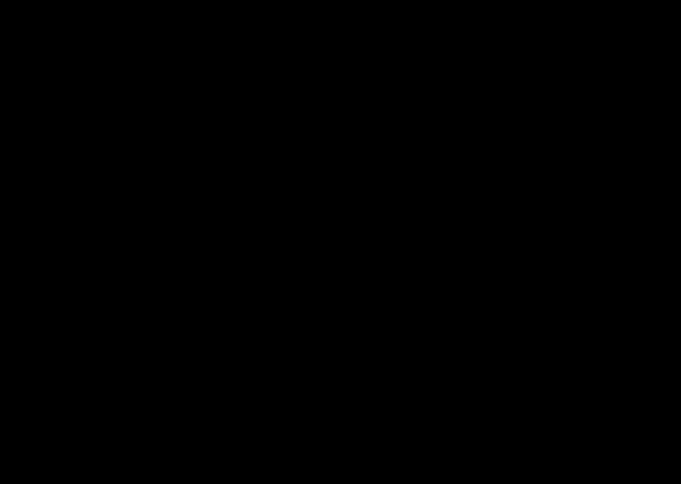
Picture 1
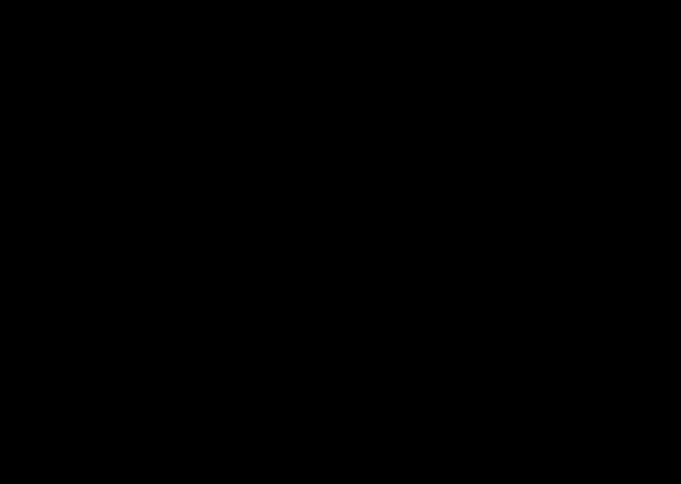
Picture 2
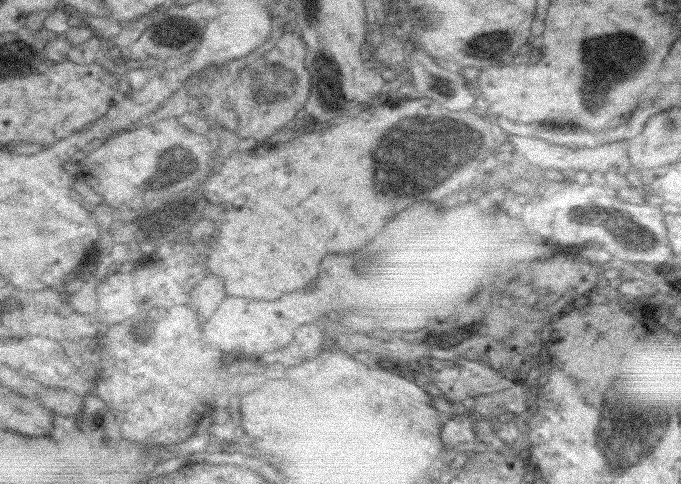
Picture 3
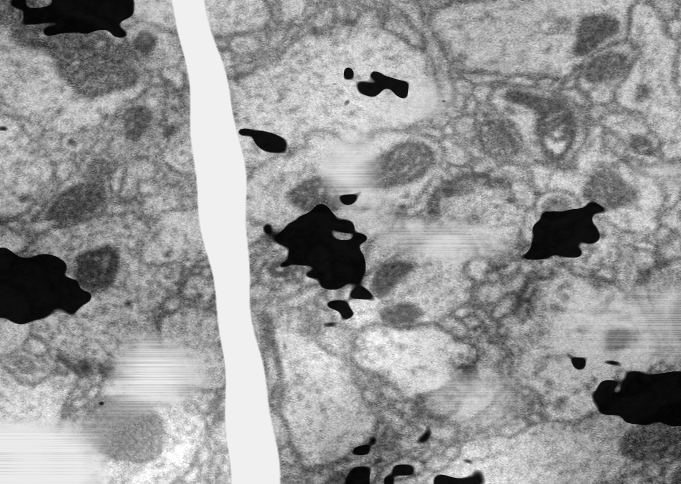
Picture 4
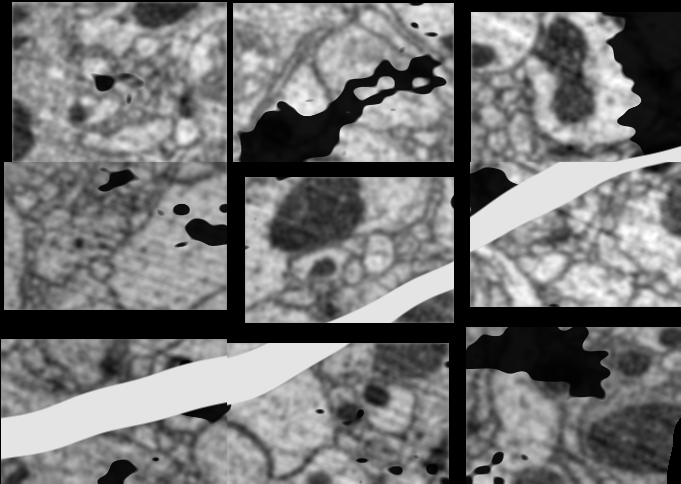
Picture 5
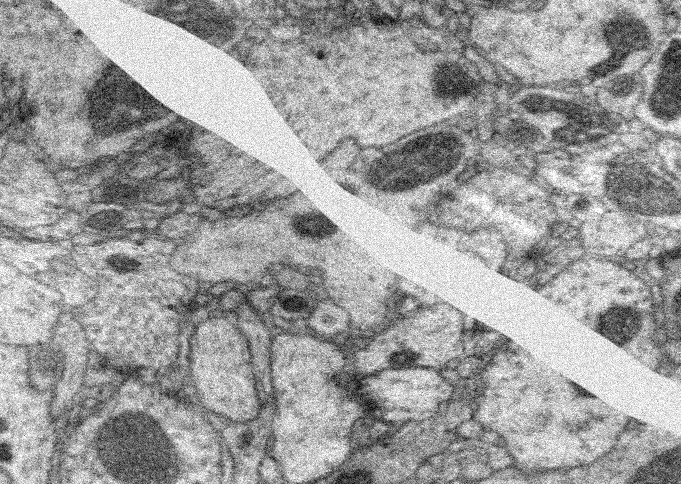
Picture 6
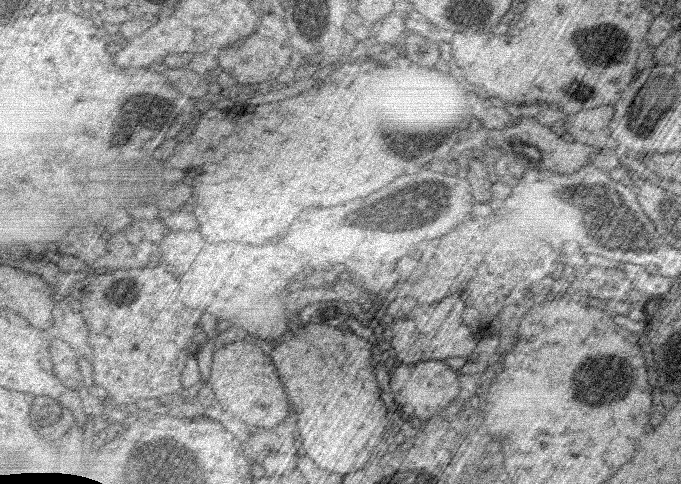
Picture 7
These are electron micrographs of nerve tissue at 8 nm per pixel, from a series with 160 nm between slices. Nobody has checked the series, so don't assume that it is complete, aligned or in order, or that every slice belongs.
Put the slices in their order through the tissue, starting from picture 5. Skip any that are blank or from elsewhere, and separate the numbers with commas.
5, 3, 7, 6, 4

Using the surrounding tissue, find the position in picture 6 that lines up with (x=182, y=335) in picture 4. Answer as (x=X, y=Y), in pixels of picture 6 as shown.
(x=202, y=340)

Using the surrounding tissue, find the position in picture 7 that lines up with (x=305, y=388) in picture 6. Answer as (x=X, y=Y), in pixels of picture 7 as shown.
(x=318, y=382)

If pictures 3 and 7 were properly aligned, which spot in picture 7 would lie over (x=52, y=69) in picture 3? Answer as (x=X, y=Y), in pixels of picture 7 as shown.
(x=48, y=24)

